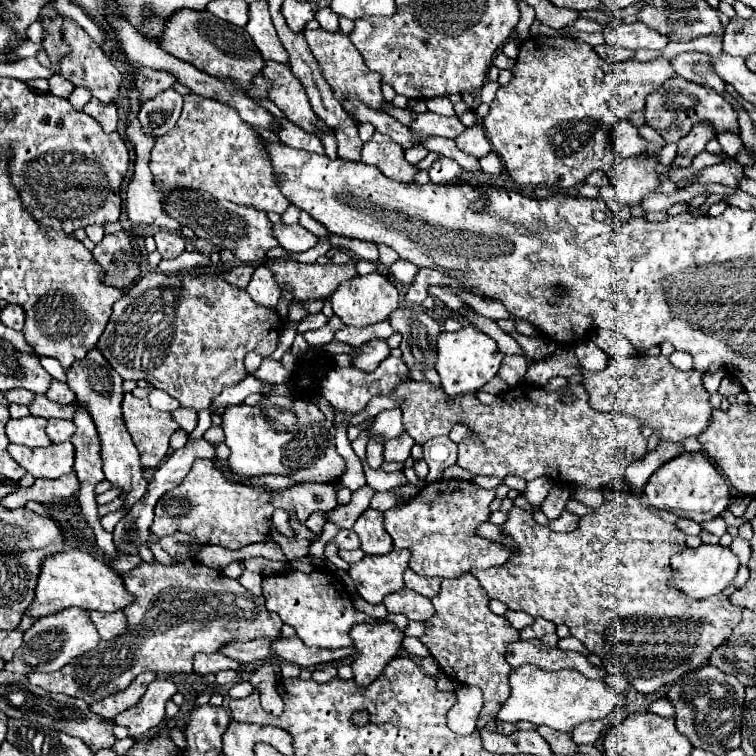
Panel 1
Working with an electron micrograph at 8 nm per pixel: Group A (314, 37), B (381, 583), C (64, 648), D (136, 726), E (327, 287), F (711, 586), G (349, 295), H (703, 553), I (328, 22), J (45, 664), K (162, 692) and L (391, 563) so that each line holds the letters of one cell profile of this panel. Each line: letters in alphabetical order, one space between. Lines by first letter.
A
B L
C J
D K
E
F H
G
I

